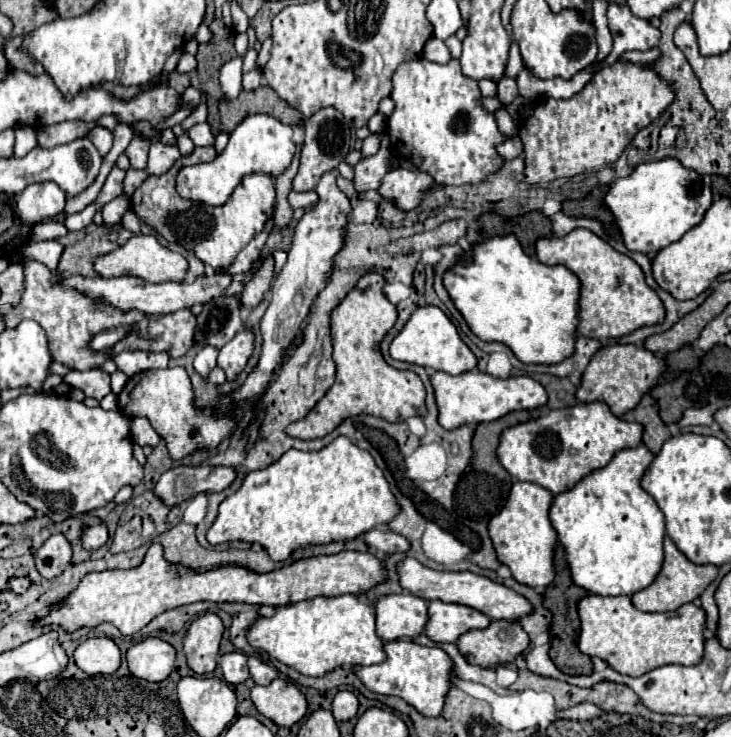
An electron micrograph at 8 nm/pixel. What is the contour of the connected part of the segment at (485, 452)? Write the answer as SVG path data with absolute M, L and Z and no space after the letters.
M520 410L520 412L510 412L510 414L502 416L500 420L494 420L494 422L488 422L488 424L480 424L476 428L474 442L472 442L472 446L474 446L472 466L476 470L480 470L480 472L486 472L490 476L500 478L502 482L510 482L510 474L506 470L502 472L502 464L498 462L498 456L496 456L500 434L506 428L522 424L522 422L528 422L528 420L532 420L532 414L526 412L526 410Z

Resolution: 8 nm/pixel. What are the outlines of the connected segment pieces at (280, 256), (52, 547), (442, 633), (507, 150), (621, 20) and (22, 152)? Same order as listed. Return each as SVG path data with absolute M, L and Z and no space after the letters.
M278 246L278 248L276 248L276 252L274 252L274 276L272 276L272 280L270 280L270 286L268 286L268 290L266 290L266 296L270 296L272 286L274 286L274 280L276 280L278 272L282 270L282 266L284 266L286 258L288 258L288 252L286 252L282 246Z
M64 534L50 536L36 552L36 568L44 578L60 576L66 564L70 564L70 560L72 560L72 548L70 542L64 538Z
M440 600L430 602L428 618L430 620L424 634L434 642L450 644L454 644L462 634L470 630L484 630L490 624L490 618L474 608L462 604L446 604Z
M510 138L510 140L502 142L496 150L498 150L498 154L500 154L504 160L512 160L512 158L516 158L516 156L522 154L522 142L520 142L518 138Z
M608 4L608 24L610 32L614 32L614 50L600 66L614 64L626 50L650 50L660 40L658 28L648 20L638 20L626 4Z
M18 126L14 128L16 132L16 146L14 146L14 156L26 156L34 146L38 146L36 140L36 130L30 126Z

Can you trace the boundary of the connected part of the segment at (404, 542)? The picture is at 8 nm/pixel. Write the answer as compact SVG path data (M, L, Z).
M374 528L370 532L364 534L364 542L368 544L368 548L376 550L380 556L390 556L396 552L408 552L410 550L410 540L390 532L390 530L382 530L382 528Z

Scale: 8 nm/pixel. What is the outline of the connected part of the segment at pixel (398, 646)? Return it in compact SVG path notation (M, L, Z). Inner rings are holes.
M396 640L386 642L384 646L388 658L376 666L356 666L356 676L364 682L364 686L376 694L392 694L406 700L418 712L430 718L438 718L442 714L442 704L446 700L446 692L452 686L454 666L452 660L440 648L426 648L412 640Z

